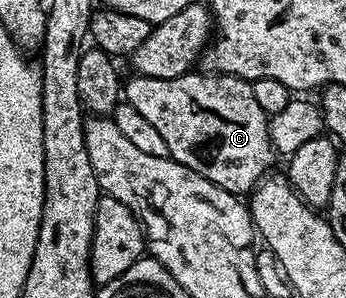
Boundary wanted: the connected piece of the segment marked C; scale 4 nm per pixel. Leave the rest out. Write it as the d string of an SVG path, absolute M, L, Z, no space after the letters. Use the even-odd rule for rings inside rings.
M137 73L131 74L131 79L127 78L124 83L125 102L130 103L132 109L138 110L138 112L158 130L160 137L164 137L164 142L168 144L168 149L170 150L170 158L177 161L180 165L192 169L192 173L200 173L200 177L212 181L212 185L216 185L228 193L239 197L249 196L254 188L257 187L263 179L267 178L268 172L271 170L269 167L273 165L274 159L276 160L276 152L270 140L270 121L264 113L264 109L260 109L260 104L256 102L254 84L249 79L241 79L235 75L215 75L213 73L201 73L202 75L194 74L195 73L187 73L180 77L172 77L171 79L144 77Z

